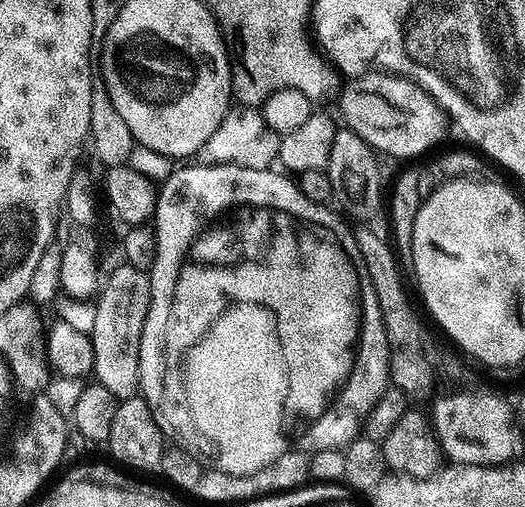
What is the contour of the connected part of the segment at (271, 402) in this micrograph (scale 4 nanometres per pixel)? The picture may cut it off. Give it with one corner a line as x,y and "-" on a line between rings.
192,163
189,168
177,167
172,171
159,185
156,194
154,227
158,254
154,258
150,273
150,310
146,314
146,326
142,330
140,343
140,392
154,414
154,422
158,422
169,441
195,452
211,467
221,468
230,474
254,474
254,470
270,466
274,458
293,451
294,446
303,445
308,450
343,449
357,439
362,425
318,422
342,398
342,394
350,386
352,374
358,364
364,338
364,292
360,280
365,273
353,257
353,261
348,257
347,250
336,241
335,234
328,229
336,224
335,218
327,212
329,209
323,204
310,202
310,198
302,194
299,183
283,171
272,168
250,170
233,164

